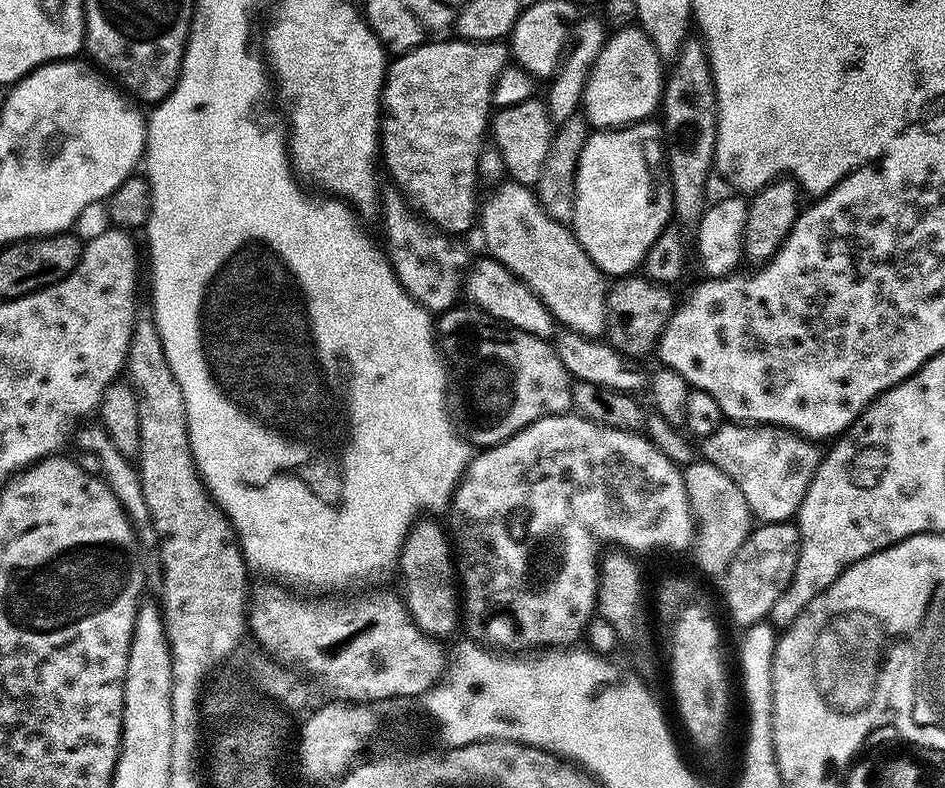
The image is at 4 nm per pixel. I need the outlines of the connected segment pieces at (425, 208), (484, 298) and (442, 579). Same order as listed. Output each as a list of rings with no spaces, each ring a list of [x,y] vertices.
[[[432,38],[426,46],[397,55],[388,65],[380,113],[382,164],[388,167],[392,175],[391,183],[399,188],[409,205],[433,229],[449,234],[464,234],[460,232],[468,232],[471,228],[473,231],[477,223],[478,154],[486,143],[486,133],[490,128],[494,82],[508,63],[510,48],[503,41]]]
[[[482,256],[469,267],[462,292],[465,297],[472,299],[469,301],[475,307],[526,334],[548,338],[557,331],[558,323],[550,309],[517,276],[492,257]]]
[[[420,518],[408,531],[400,548],[398,572],[404,579],[402,599],[412,620],[420,630],[433,638],[445,638],[462,620],[462,600],[458,595],[458,573],[454,549],[445,529],[435,524],[435,519]]]

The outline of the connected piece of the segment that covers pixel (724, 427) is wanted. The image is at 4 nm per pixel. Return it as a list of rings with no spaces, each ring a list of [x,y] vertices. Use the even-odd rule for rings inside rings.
[[[721,422],[708,436],[703,437],[699,455],[709,460],[722,474],[734,478],[734,486],[742,490],[746,506],[757,521],[766,524],[782,524],[791,521],[793,509],[784,508],[780,512],[780,503],[792,503],[799,506],[811,478],[804,468],[796,468],[796,444],[804,437],[786,428],[777,428],[770,424],[742,424],[739,422]]]

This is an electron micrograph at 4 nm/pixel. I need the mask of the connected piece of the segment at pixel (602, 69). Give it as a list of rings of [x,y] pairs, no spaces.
[[[639,26],[615,29],[609,35],[608,41],[602,46],[590,74],[586,78],[584,97],[582,99],[582,114],[589,125],[596,130],[611,130],[623,128],[629,124],[639,124],[647,121],[652,111],[661,107],[661,97],[664,94],[666,68],[660,65],[660,52],[657,45]]]

